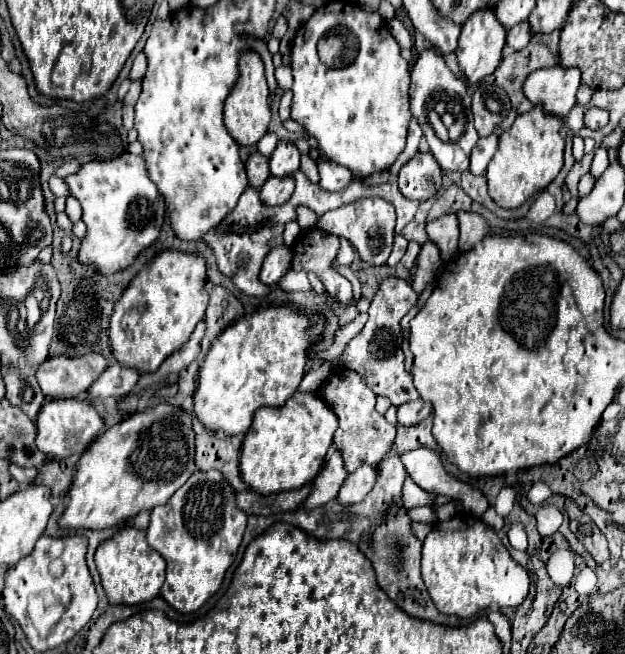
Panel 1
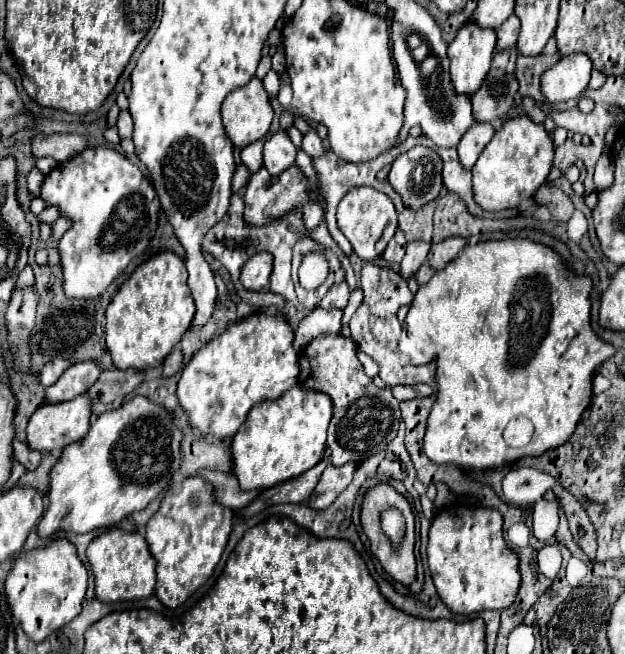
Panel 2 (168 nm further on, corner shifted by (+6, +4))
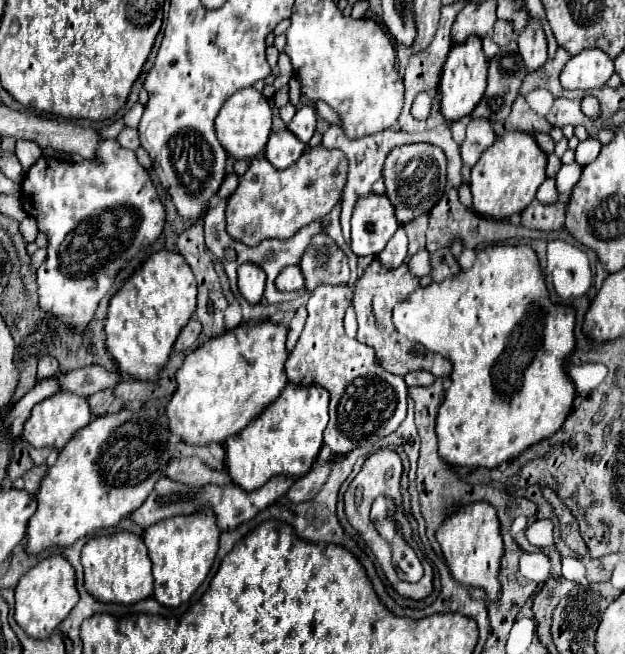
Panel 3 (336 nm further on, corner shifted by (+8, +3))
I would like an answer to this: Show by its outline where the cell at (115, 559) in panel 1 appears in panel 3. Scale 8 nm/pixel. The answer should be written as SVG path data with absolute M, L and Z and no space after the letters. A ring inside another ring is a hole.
M132 532L94 536L84 544L80 558L84 566L84 586L98 602L136 604L152 596L152 562L140 536Z

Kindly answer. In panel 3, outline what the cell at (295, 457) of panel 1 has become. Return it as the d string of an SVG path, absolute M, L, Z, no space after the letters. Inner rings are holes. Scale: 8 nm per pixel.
M286 384L276 402L254 422L258 432L238 434L226 440L226 470L234 484L244 490L256 490L274 476L300 478L308 474L322 448L322 432L328 424L330 394L322 386Z

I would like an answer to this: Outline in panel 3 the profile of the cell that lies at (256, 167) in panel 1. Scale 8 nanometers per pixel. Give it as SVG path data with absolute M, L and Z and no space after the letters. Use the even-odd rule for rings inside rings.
M236 174L226 176L226 178L224 178L224 182L222 182L222 186L218 188L218 196L220 196L220 198L228 198L228 194L232 194L232 192L234 192L236 184L238 184L238 176L236 176Z

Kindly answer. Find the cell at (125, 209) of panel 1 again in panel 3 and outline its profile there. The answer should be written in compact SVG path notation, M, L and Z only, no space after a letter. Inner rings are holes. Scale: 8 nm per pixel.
M104 140L100 144L100 164L82 162L74 164L52 156L40 156L24 174L24 212L32 216L38 230L48 236L46 260L38 270L38 302L40 308L58 320L66 322L74 332L86 330L98 302L114 284L116 274L126 262L142 248L152 246L164 230L166 208L158 198L158 192L148 172L138 164L132 150L122 148L116 140Z

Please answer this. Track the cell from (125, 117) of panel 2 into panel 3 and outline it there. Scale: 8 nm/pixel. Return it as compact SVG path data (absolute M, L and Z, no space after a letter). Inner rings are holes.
M124 128L122 134L118 136L118 144L128 148L128 150L138 150L140 148L140 136L134 128Z

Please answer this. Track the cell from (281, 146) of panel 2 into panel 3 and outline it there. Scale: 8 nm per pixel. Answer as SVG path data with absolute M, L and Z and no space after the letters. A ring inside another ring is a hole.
M280 130L270 134L270 140L266 144L266 158L274 164L274 168L284 170L294 160L298 160L304 150L306 150L306 144L298 142L298 138L290 134L290 130Z

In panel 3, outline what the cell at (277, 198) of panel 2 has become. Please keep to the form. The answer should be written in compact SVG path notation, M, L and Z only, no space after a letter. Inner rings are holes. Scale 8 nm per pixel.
M324 146L306 148L304 154L286 170L276 170L264 156L254 158L246 174L240 178L238 188L228 198L226 232L234 240L246 246L258 246L258 242L270 240L270 238L276 238L276 240L292 238L300 228L308 226L314 220L320 220L342 200L342 186L346 184L346 170L348 170L348 162L342 150L326 150Z

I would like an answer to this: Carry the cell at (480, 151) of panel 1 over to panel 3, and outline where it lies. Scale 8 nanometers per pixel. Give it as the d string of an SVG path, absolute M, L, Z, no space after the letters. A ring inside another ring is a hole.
M472 118L466 128L466 138L460 146L462 162L472 168L478 162L478 158L482 156L482 152L488 146L492 146L494 140L496 140L496 134L492 130L490 120L488 118Z

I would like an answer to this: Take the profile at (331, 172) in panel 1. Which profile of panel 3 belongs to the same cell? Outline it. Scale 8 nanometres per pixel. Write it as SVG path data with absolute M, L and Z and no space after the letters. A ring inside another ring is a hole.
M302 106L290 120L288 130L294 132L302 142L308 142L316 130L316 114L312 106Z

